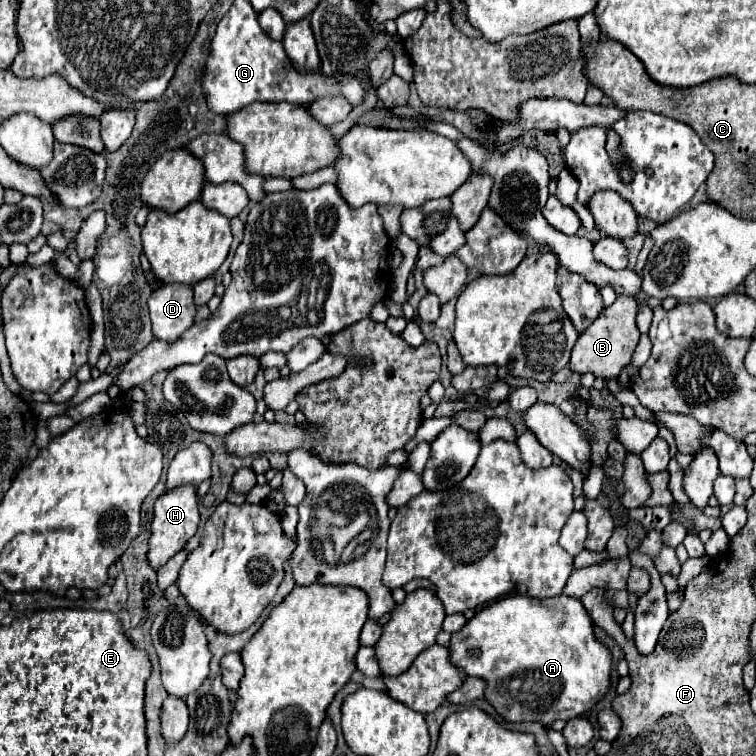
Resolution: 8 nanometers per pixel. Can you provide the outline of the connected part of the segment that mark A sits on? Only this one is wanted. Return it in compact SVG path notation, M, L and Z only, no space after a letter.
M565 594L549 600L535 600L529 596L509 596L495 600L481 612L477 612L457 634L451 644L453 664L463 668L467 676L479 676L487 680L485 698L489 704L511 722L541 722L551 726L555 720L571 720L583 716L611 688L611 650L597 640L593 620L581 600Z

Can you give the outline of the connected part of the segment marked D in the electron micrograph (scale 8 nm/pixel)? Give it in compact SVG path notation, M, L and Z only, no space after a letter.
M165 284L153 292L147 304L157 340L177 342L195 322L193 288L187 284Z

